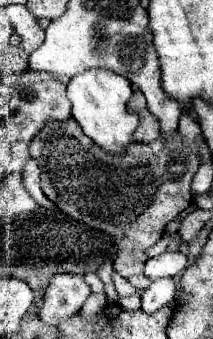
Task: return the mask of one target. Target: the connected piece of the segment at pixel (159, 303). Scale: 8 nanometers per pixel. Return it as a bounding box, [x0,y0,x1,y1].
[142,276,176,312]

